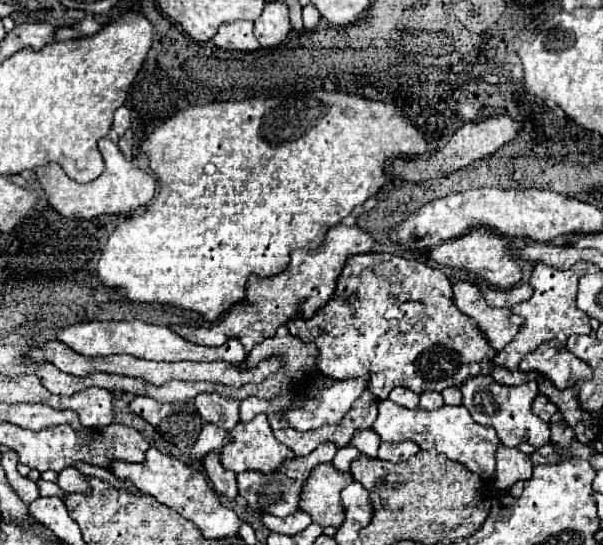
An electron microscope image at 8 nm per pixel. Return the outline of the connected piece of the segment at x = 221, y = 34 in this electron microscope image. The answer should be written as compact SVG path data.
M235 21L235 23L221 25L217 35L213 37L213 43L217 47L235 49L235 51L259 49L259 41L253 35L253 23L251 21Z

